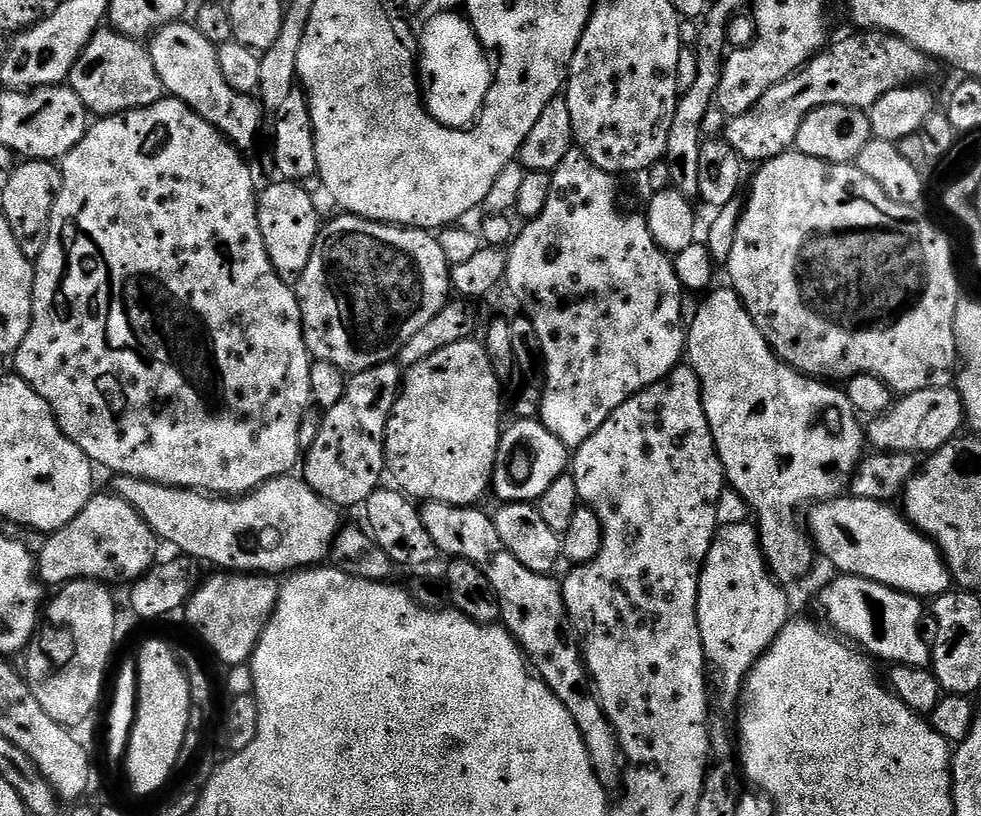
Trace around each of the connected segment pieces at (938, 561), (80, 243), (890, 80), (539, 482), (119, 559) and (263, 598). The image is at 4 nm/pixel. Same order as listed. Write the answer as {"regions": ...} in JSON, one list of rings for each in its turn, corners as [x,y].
{"regions":[[[[841,494],[815,505],[807,513],[806,527],[817,553],[823,559],[825,556],[837,568],[837,573],[861,576],[899,592],[908,592],[911,596],[941,596],[954,584],[944,557],[936,549],[935,542],[923,536],[903,511],[896,509],[895,512],[892,507],[891,503]]],[[[162,98],[145,108],[97,119],[89,127],[82,142],[78,142],[78,146],[74,146],[74,150],[70,150],[64,155],[63,160],[59,161],[62,190],[54,202],[46,246],[42,246],[42,254],[34,262],[36,277],[34,278],[34,298],[32,299],[32,321],[22,346],[14,353],[14,372],[15,375],[22,377],[48,403],[60,429],[84,451],[93,465],[100,467],[101,464],[102,467],[109,468],[116,476],[133,476],[134,478],[149,480],[155,484],[168,484],[171,488],[194,488],[197,492],[215,494],[221,498],[235,498],[246,492],[253,492],[255,488],[262,487],[268,480],[289,475],[295,469],[292,467],[295,464],[297,467],[301,463],[302,449],[298,446],[298,430],[302,426],[302,418],[306,414],[306,410],[312,404],[310,370],[312,369],[313,357],[304,341],[304,323],[300,313],[300,301],[296,299],[293,285],[277,274],[266,254],[266,246],[262,242],[262,230],[258,226],[258,210],[256,209],[258,187],[256,188],[255,182],[252,181],[252,172],[248,169],[247,162],[240,156],[243,155],[225,140],[223,134],[213,124],[203,120],[193,108],[175,98]]],[[[856,30],[845,40],[829,43],[816,53],[804,67],[793,72],[787,80],[770,86],[762,98],[746,114],[738,114],[727,121],[723,139],[745,162],[763,162],[781,156],[795,145],[798,126],[814,110],[822,106],[850,106],[869,109],[895,88],[919,85],[932,72],[934,61],[922,50],[910,46],[897,36],[875,30]]],[[[539,419],[511,421],[512,425],[505,427],[500,433],[500,445],[498,446],[498,458],[492,475],[491,491],[496,491],[497,501],[505,504],[531,504],[539,501],[542,494],[554,482],[554,478],[565,475],[570,468],[570,450],[561,440],[554,438],[550,430],[541,424]]],[[[96,494],[81,510],[78,518],[74,518],[67,526],[49,535],[46,547],[38,554],[38,579],[45,586],[63,586],[72,580],[98,580],[109,586],[128,586],[148,573],[153,564],[157,563],[156,547],[158,541],[152,533],[152,527],[140,517],[134,506],[130,506],[130,502],[115,494]]],[[[216,574],[201,583],[188,598],[188,624],[212,647],[224,663],[247,664],[251,661],[260,635],[268,624],[280,597],[280,584],[268,574]]]]}

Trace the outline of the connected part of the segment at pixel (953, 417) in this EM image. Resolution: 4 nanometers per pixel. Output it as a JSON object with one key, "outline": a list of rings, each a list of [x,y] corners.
{"outline":[[[955,387],[918,390],[901,395],[883,416],[875,417],[869,423],[872,425],[867,425],[866,440],[881,452],[931,454],[946,442],[957,439],[960,424],[962,428],[964,423],[964,403]]]}

